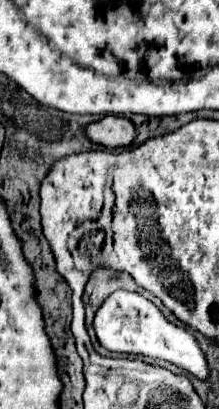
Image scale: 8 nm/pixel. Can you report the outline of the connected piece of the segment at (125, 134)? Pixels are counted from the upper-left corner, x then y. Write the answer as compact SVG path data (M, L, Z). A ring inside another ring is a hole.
M105 115L97 123L89 123L85 127L85 135L103 147L127 147L135 139L135 125L125 117Z

